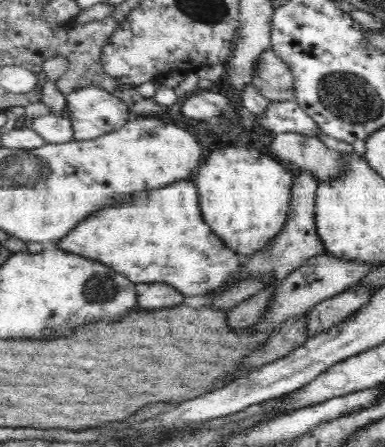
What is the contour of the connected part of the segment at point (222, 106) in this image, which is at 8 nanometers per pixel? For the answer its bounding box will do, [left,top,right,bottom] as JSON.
[181,91,229,121]

